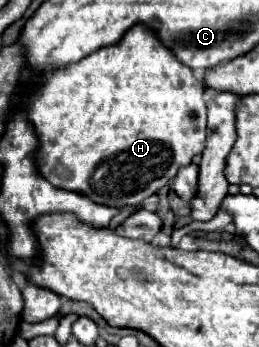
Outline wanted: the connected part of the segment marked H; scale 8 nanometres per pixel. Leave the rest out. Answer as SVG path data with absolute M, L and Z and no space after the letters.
M134 25L124 39L118 45L110 45L104 49L98 49L96 53L90 53L88 57L80 59L80 63L70 63L68 67L56 69L54 73L50 73L44 79L42 89L34 95L30 107L28 107L28 121L32 123L36 137L38 137L38 155L36 155L36 169L38 173L48 179L48 183L52 183L58 189L66 189L66 191L74 191L80 195L86 195L88 199L92 199L98 205L106 205L106 207L116 207L122 209L126 205L138 205L142 203L146 197L154 195L156 191L160 191L164 185L168 185L180 167L188 165L192 161L194 155L202 153L204 149L204 139L206 139L206 103L204 103L204 87L202 83L194 77L192 69L182 65L176 55L166 49L160 39L146 29L144 25Z

